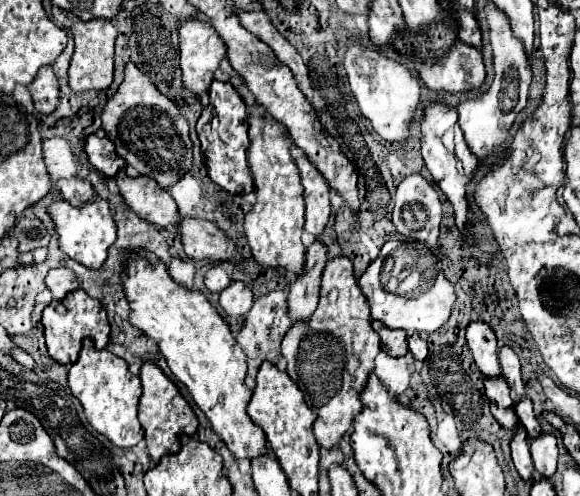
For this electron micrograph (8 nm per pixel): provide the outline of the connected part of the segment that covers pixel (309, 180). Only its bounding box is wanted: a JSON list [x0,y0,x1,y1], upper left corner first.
[297,157,331,237]

